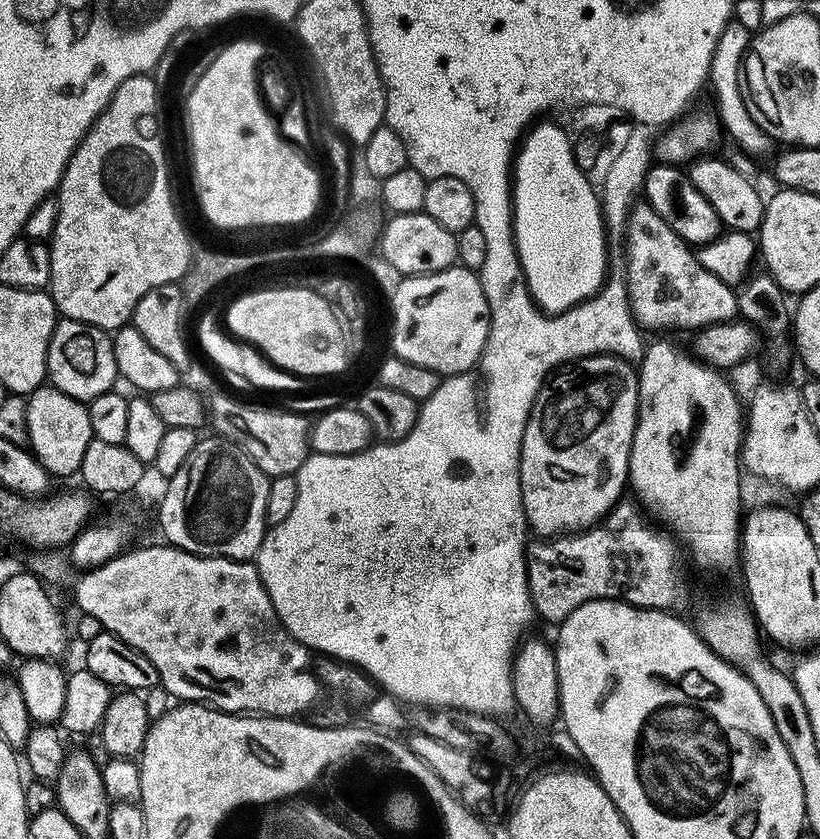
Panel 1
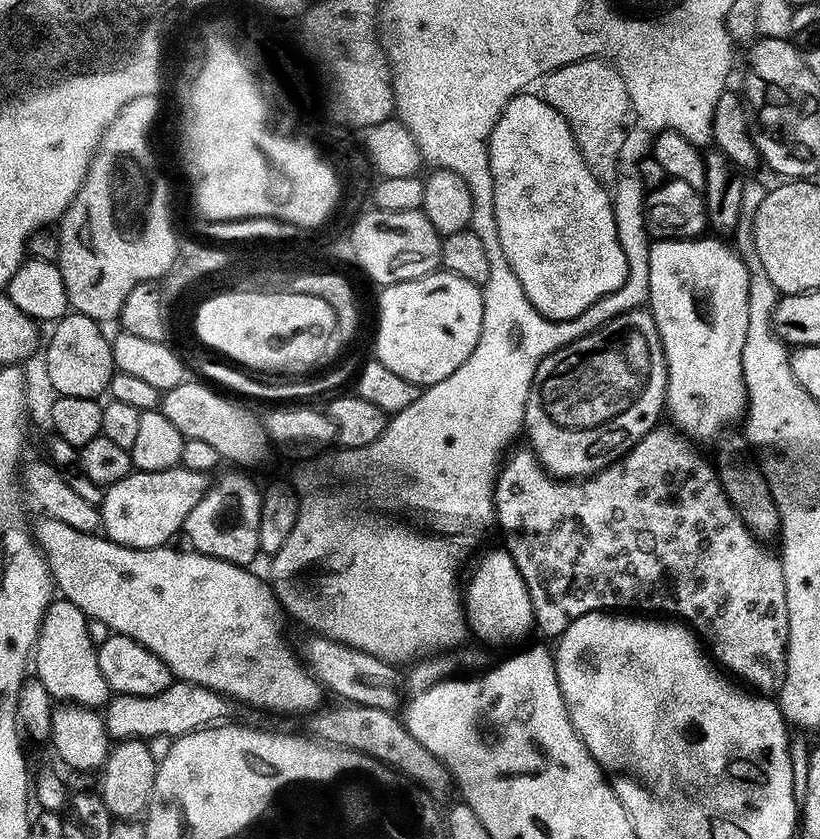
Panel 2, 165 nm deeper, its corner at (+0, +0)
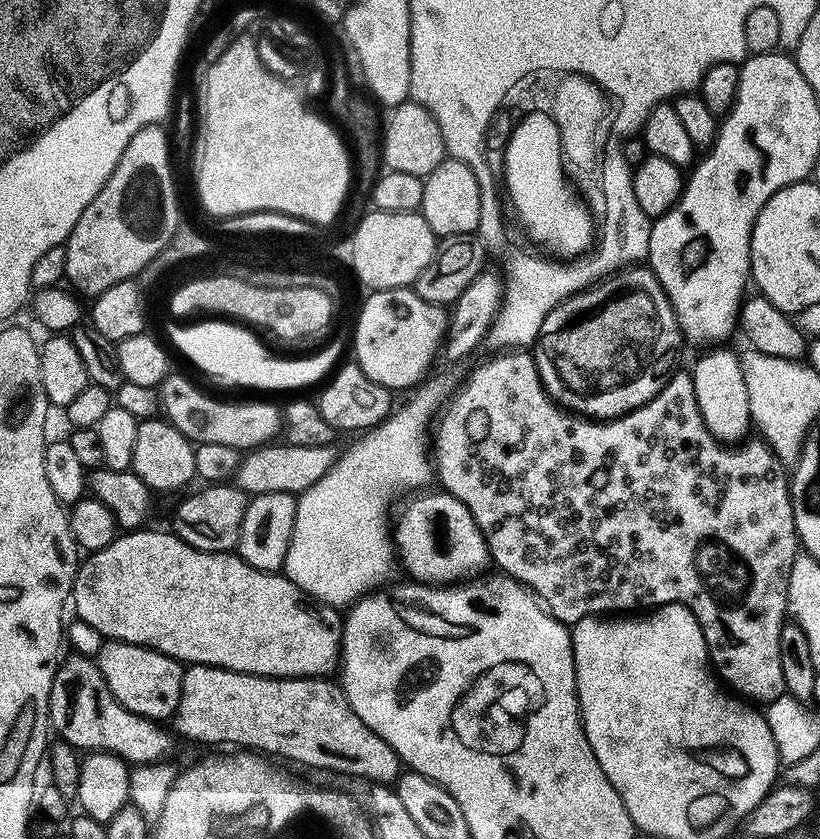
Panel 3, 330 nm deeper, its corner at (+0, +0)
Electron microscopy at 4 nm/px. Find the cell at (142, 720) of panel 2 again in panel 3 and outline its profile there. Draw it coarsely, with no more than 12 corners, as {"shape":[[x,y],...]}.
{"shape":[[184,668],[174,732],[391,785],[328,678]]}

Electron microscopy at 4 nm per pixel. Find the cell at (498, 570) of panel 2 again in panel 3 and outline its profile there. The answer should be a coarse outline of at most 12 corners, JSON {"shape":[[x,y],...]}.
{"shape":[[443,490],[394,520],[398,564],[418,584],[489,565],[473,514]]}

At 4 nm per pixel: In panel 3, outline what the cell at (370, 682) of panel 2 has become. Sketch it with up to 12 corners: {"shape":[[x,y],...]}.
{"shape":[[172,530],[83,557],[104,638],[184,666],[328,678],[342,616]]}

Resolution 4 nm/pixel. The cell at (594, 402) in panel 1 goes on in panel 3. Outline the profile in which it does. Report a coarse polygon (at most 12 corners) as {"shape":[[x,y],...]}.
{"shape":[[647,266],[566,298],[536,369],[613,420],[662,391],[682,333]]}

